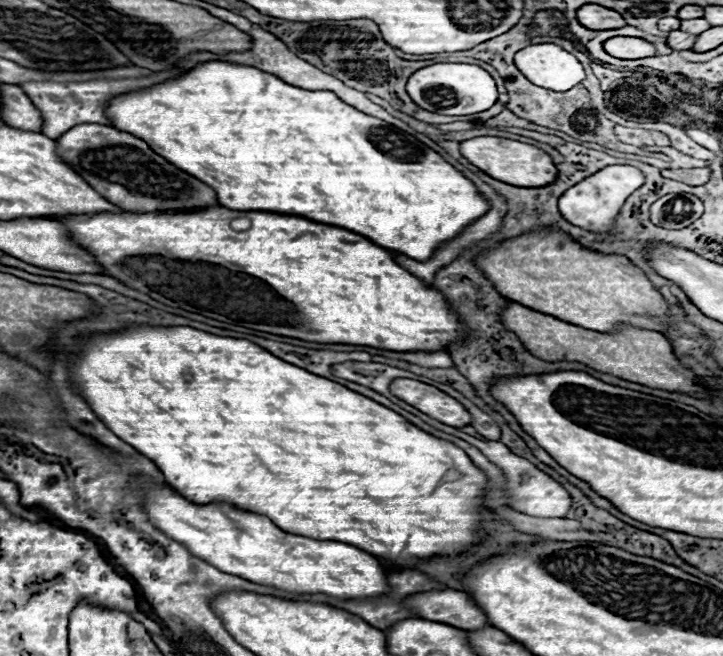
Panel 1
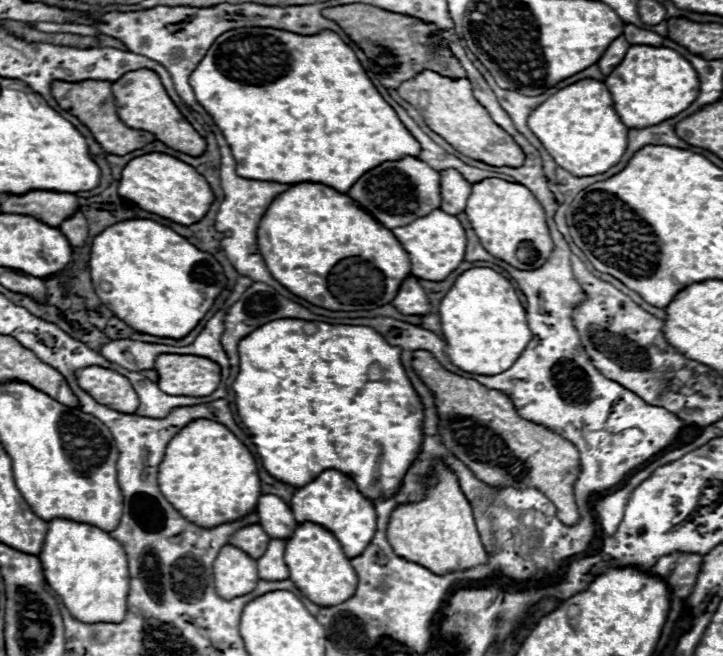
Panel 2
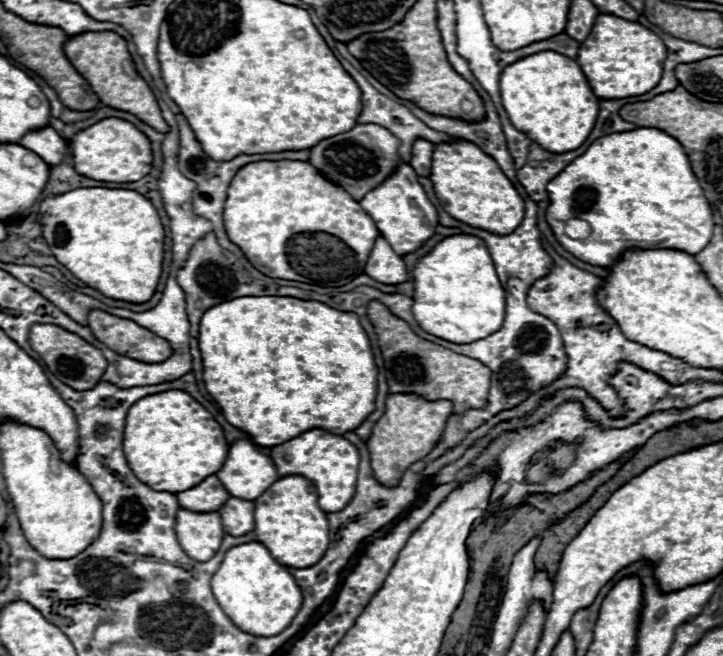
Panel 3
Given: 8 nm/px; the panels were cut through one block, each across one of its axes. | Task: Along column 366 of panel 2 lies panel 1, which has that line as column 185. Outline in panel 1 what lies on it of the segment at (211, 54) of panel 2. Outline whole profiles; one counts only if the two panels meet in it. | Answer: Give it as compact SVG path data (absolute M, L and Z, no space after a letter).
M206 62L206 64L190 70L188 74L180 76L178 80L158 84L158 86L144 90L144 92L134 92L134 94L124 94L122 98L114 98L114 102L110 102L106 112L110 114L110 122L114 128L130 132L130 134L146 140L148 146L156 154L162 154L168 162L174 162L174 166L178 166L180 170L186 170L188 174L202 178L202 182L206 182L208 186L214 186L214 190L218 194L218 202L224 208L246 210L246 212L248 210L262 210L262 212L278 212L278 214L288 214L288 216L304 216L304 218L320 222L320 224L332 224L338 228L358 232L358 234L366 236L368 240L372 240L374 244L388 248L388 250L394 250L398 254L404 254L412 260L420 260L420 262L428 260L444 242L454 240L458 234L464 232L464 228L468 228L472 222L476 222L478 218L482 218L490 210L490 202L478 192L478 188L472 180L468 180L462 172L458 172L452 164L448 164L440 154L436 154L432 148L424 146L414 136L406 134L404 130L384 122L380 118L374 118L374 116L368 116L364 112L350 108L334 92L304 90L298 86L290 86L290 84L282 82L280 78L276 78L272 74L264 74L262 70L252 68L252 66L236 66L236 64L228 64L228 62Z

